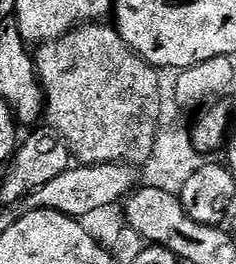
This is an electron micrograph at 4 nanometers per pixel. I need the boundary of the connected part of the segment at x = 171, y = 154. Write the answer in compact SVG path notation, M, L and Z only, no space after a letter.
M160 68L158 72L159 124L161 128L156 134L154 150L142 168L142 178L150 188L165 190L167 193L179 195L182 187L186 186L187 179L201 169L206 158L197 151L192 142L191 133L183 126L180 115L183 108L178 102L177 71L173 68Z

